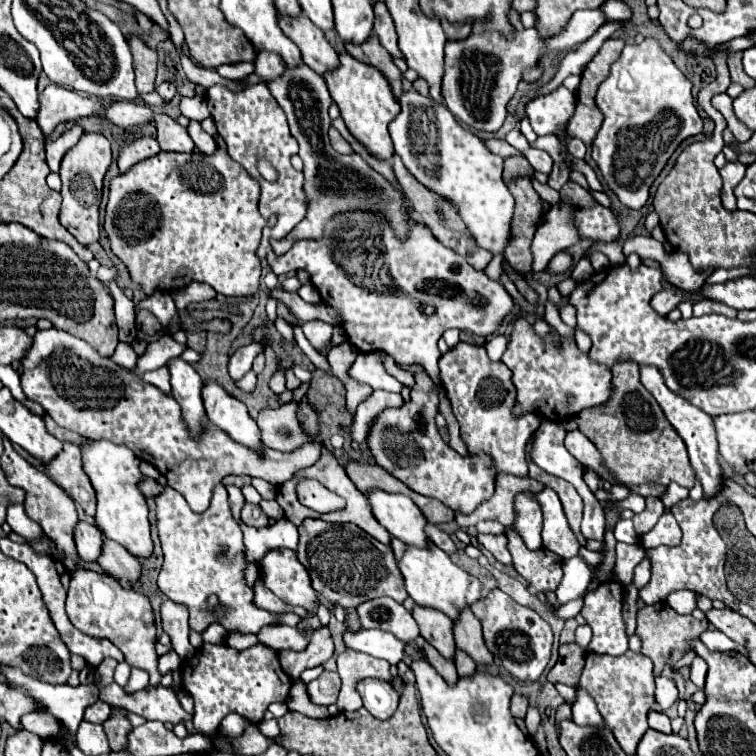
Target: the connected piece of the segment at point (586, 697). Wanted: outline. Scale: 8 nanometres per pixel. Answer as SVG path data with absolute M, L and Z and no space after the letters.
M576 684L576 700L572 704L572 720L578 726L598 726L598 728L606 726L596 708L594 698L586 690L580 690L580 684Z

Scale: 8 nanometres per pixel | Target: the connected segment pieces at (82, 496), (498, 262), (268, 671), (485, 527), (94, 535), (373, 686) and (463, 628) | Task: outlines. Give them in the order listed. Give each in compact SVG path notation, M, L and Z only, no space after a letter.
M64 442L64 450L46 466L46 472L82 506L88 516L94 518L96 494L86 472L82 470L82 454L76 444Z
M501 254L494 255L486 269L484 270L485 273L489 278L492 278L492 280L499 281L500 274L503 270L502 263L503 263L504 257Z
M202 644L192 658L182 662L180 672L182 688L194 698L193 724L208 735L217 732L220 722L230 712L240 714L248 722L260 724L266 708L272 702L286 702L292 686L290 676L280 666L278 652L264 644L256 644L242 652L226 644Z
M482 521L478 523L478 533L498 535L502 534L506 528L497 521Z
M80 520L74 526L74 542L76 542L78 554L86 562L96 562L96 558L98 558L98 554L102 550L102 534L92 522Z
M364 678L358 682L358 690L360 690L360 698L364 702L364 708L372 716L386 720L394 714L400 694L392 688L390 682L376 680L376 678Z
M470 608L460 610L460 618L454 622L454 640L456 640L456 646L468 652L478 666L492 664L492 654L482 640L480 620L472 614Z

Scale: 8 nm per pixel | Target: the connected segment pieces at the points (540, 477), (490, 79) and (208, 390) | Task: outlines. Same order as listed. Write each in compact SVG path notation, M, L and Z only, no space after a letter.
M534 462L530 464L528 476L534 478L534 480L538 480L538 482L542 482L542 484L548 486L548 488L552 488L552 490L558 494L558 498L560 498L560 502L562 502L562 506L564 506L564 514L566 514L566 518L568 518L568 524L570 524L572 532L576 534L580 546L586 546L586 538L584 538L582 532L580 532L582 498L576 494L576 490L574 490L568 482L564 482L564 480L560 480L560 478L556 478L556 476L550 476L550 474L546 474L544 470L540 470Z
M578 10L570 18L568 26L550 40L540 40L536 28L516 30L512 38L504 34L470 34L464 40L448 40L444 56L444 76L442 76L442 98L446 108L464 124L480 132L498 132L506 118L506 106L512 100L518 82L522 80L522 70L536 64L540 56L556 48L574 48L596 34L596 30L606 24L608 18L602 10Z
M214 380L204 382L204 408L208 420L222 428L232 440L254 450L262 448L260 428L250 418L246 406L240 400L232 398Z

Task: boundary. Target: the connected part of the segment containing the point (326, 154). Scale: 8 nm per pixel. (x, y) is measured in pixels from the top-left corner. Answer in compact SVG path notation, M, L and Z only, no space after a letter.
M306 64L296 66L296 70L288 70L282 76L274 80L264 80L262 76L248 76L246 84L258 84L264 82L276 102L282 106L288 118L288 126L292 136L300 144L300 158L304 160L304 190L308 196L308 214L306 218L292 230L284 240L271 240L273 251L277 255L282 255L289 250L298 238L320 238L324 234L324 224L328 222L330 216L346 212L346 210L370 210L370 212L380 212L384 214L396 234L404 238L408 234L408 222L404 222L404 202L400 202L402 192L396 190L384 176L374 172L358 154L338 154L332 150L330 140L328 140L328 128L330 128L330 116L328 116L328 106L332 104L332 98L328 94L326 82L320 74L316 74L312 68Z

